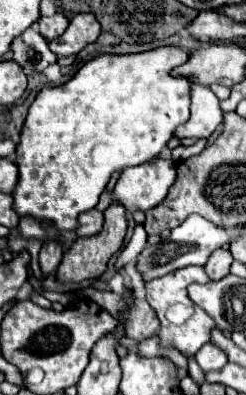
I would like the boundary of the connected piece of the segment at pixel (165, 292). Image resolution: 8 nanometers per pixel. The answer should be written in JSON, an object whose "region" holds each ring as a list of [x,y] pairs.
{"region":[[[185,267],[179,271],[173,271],[165,277],[153,279],[145,285],[147,289],[147,301],[155,309],[159,321],[161,321],[161,333],[159,337],[163,339],[163,345],[179,349],[183,355],[193,355],[211,339],[211,331],[215,327],[215,321],[201,309],[197,307],[189,295],[187,295],[187,285],[191,283],[209,283],[211,279],[207,277],[203,267]]]}

